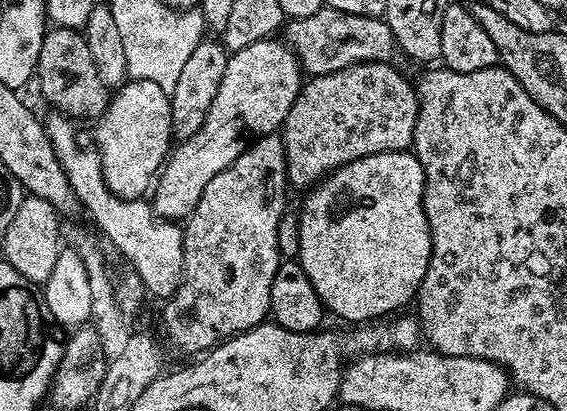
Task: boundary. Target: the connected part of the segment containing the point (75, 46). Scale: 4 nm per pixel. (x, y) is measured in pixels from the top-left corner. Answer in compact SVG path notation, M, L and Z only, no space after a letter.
M59 26L46 33L35 78L38 83L41 81L41 94L53 105L52 109L73 120L97 120L111 99L110 91L106 90L103 80L99 80L99 68L95 68L95 60L91 60L91 48L87 48L80 29Z

